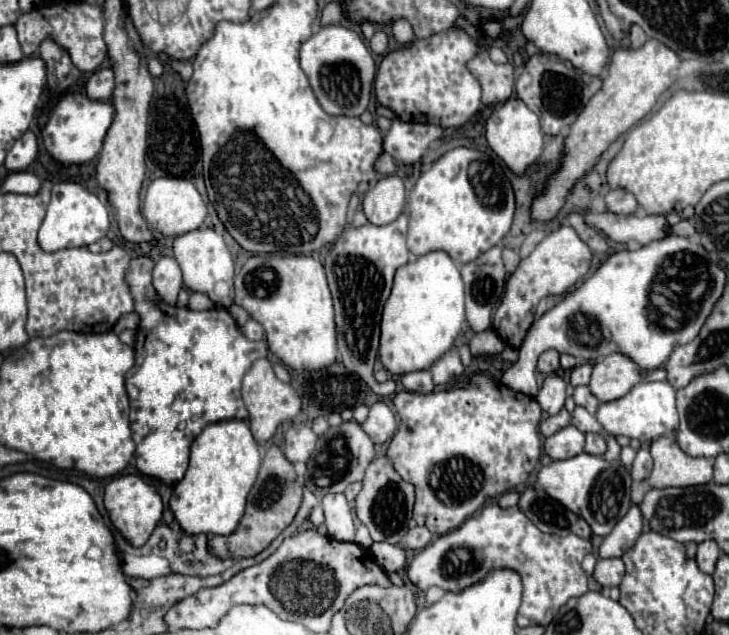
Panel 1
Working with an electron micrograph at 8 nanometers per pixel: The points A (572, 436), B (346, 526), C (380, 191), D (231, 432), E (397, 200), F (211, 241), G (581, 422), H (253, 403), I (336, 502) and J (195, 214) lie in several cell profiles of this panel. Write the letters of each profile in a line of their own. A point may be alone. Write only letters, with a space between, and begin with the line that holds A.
A
B I
C E
D
F
G
H
J

